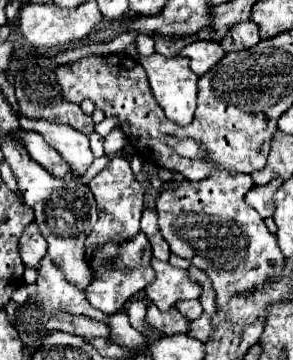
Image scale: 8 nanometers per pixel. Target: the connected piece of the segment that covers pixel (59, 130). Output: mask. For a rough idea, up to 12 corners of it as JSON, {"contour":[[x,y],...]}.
{"contour":[[28,120],[22,130],[34,130],[54,146],[82,178],[94,162],[90,140],[72,126]]}

